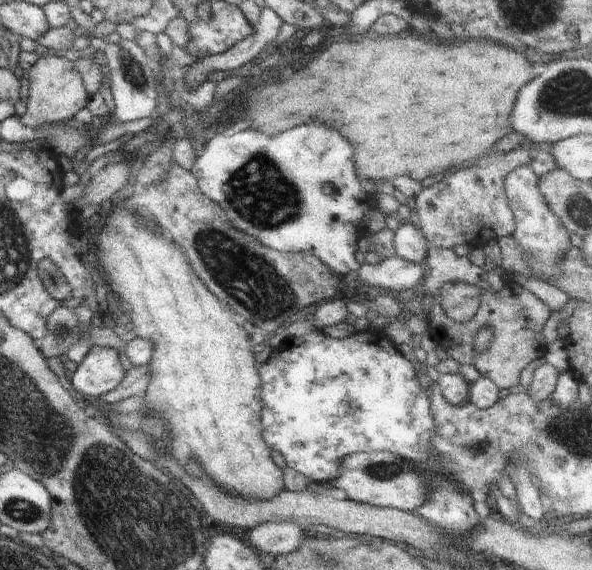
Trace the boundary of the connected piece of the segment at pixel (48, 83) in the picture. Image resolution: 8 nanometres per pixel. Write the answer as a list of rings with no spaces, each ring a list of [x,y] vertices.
[[[63,56],[39,57],[25,71],[25,77],[29,81],[29,96],[25,114],[20,119],[21,123],[27,127],[37,128],[43,124],[71,120],[83,107],[86,107],[91,98],[84,88],[83,79],[73,67],[73,62]]]

